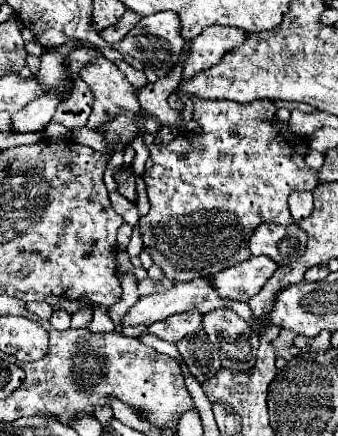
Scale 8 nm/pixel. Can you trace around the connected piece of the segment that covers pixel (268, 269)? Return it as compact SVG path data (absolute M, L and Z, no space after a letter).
M266 255L248 257L246 261L216 273L214 287L220 293L220 297L248 301L262 289L262 285L274 275L276 269L278 265Z

